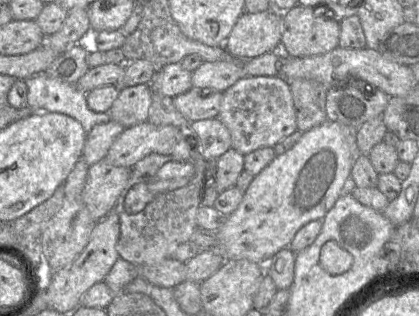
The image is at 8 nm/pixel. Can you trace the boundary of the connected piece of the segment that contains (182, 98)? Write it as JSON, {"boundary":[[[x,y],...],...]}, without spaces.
{"boundary":[[[193,86],[187,92],[173,97],[175,108],[190,122],[216,118],[221,101],[222,92]]]}

